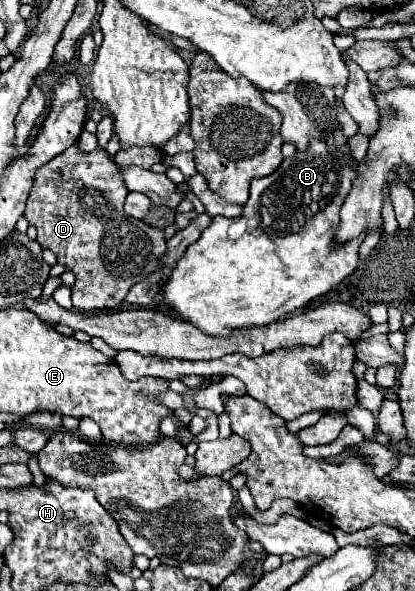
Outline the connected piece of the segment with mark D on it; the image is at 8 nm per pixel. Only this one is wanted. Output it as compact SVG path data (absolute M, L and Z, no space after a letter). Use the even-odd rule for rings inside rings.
M72 146L48 164L44 164L34 176L34 186L28 196L24 216L38 230L36 240L56 254L58 264L68 266L76 274L76 284L72 286L72 302L76 310L94 312L102 308L120 306L134 282L144 280L160 266L160 258L166 252L164 234L162 230L144 224L142 220L126 216L122 208L126 194L128 190L122 182L118 164L102 148L84 154L76 146Z

